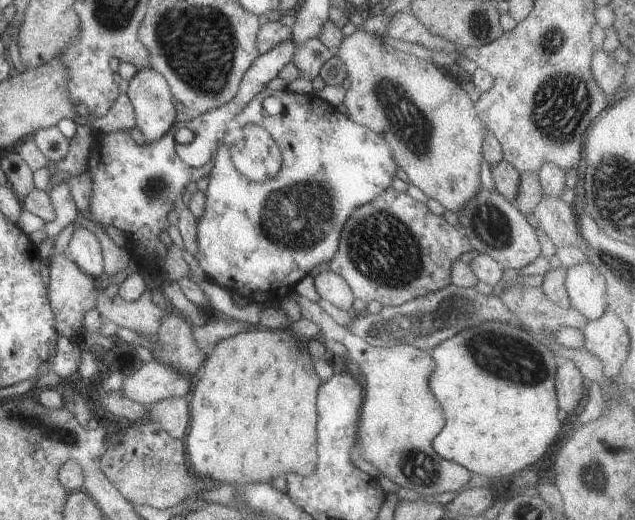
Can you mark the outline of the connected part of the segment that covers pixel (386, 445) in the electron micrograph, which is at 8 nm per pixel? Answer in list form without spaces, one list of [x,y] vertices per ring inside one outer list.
[[[298,293],[294,294],[294,299],[300,307],[301,317],[320,326],[320,337],[345,344],[348,351],[346,361],[352,361],[354,370],[362,373],[366,379],[355,442],[364,459],[399,487],[422,491],[426,498],[466,489],[472,472],[440,457],[432,449],[432,439],[442,431],[446,420],[442,406],[432,397],[432,390],[428,387],[434,371],[431,354],[410,344],[398,343],[386,348],[371,346],[358,335],[350,333],[346,327],[337,324],[316,302]]]

